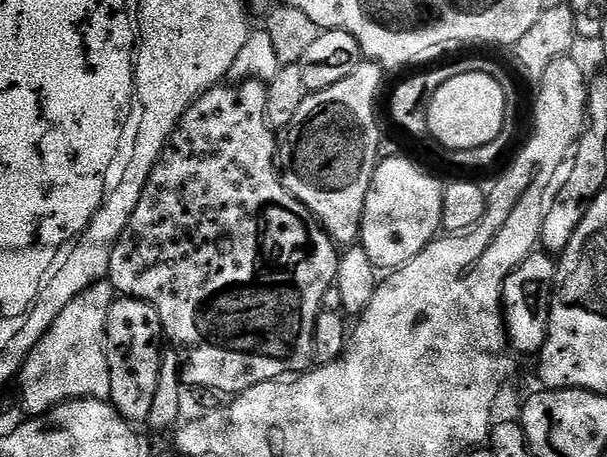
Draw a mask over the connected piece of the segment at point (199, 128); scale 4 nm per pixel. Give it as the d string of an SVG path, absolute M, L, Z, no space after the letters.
M244 80L243 83L216 84L192 102L167 140L167 145L163 147L159 161L153 166L147 185L143 188L141 202L137 204L137 210L133 210L109 262L107 276L116 293L120 297L132 296L134 300L149 302L157 310L164 337L169 341L170 347L179 353L181 375L188 389L212 388L215 392L241 394L261 382L283 380L292 374L302 374L312 367L315 358L313 330L323 308L325 290L334 285L341 252L319 223L319 219L283 185L281 172L277 167L277 132L267 121L266 101L266 83Z

